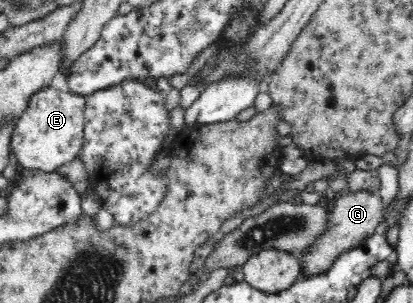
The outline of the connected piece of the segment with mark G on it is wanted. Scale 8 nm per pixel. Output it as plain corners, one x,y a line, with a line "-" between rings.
368,191
347,192
344,195
333,197
332,203
332,216
328,220
328,228
325,228
325,231
314,239
314,242
304,252
304,256
298,258
302,265
301,278
310,276
310,274
326,272
336,260
338,253
356,248
380,229
383,206
379,191
375,193
368,193

